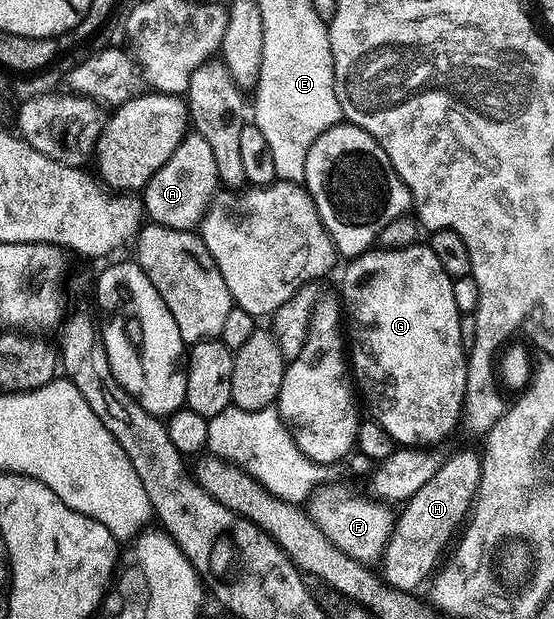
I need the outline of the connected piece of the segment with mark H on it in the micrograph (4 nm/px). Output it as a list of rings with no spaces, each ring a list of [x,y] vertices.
[[[459,450],[452,458],[444,457],[440,461],[433,480],[417,488],[415,495],[402,503],[400,510],[403,511],[398,511],[391,538],[381,560],[381,577],[384,583],[398,590],[415,592],[423,581],[426,583],[436,573],[444,557],[443,549],[452,545],[457,531],[470,515],[480,480],[481,458],[476,451],[474,454],[471,450]]]

